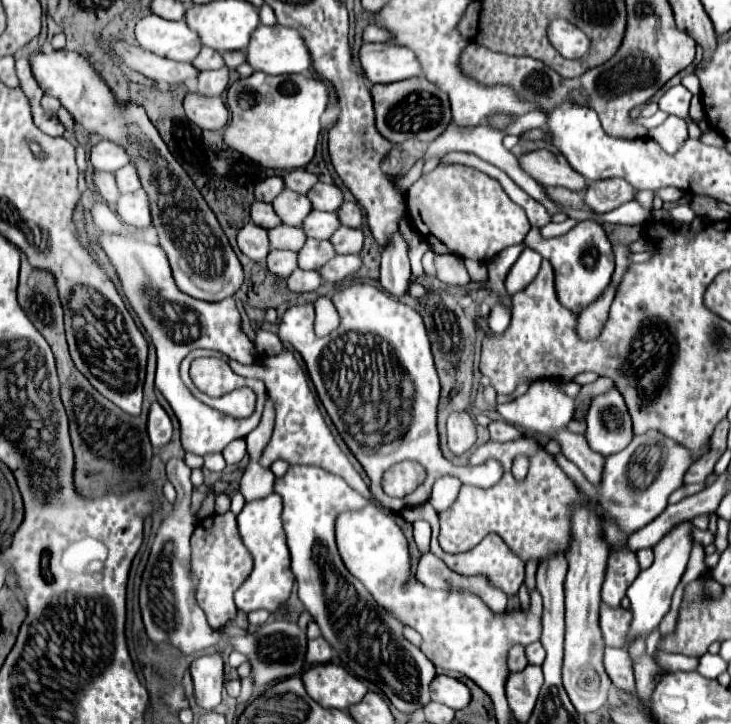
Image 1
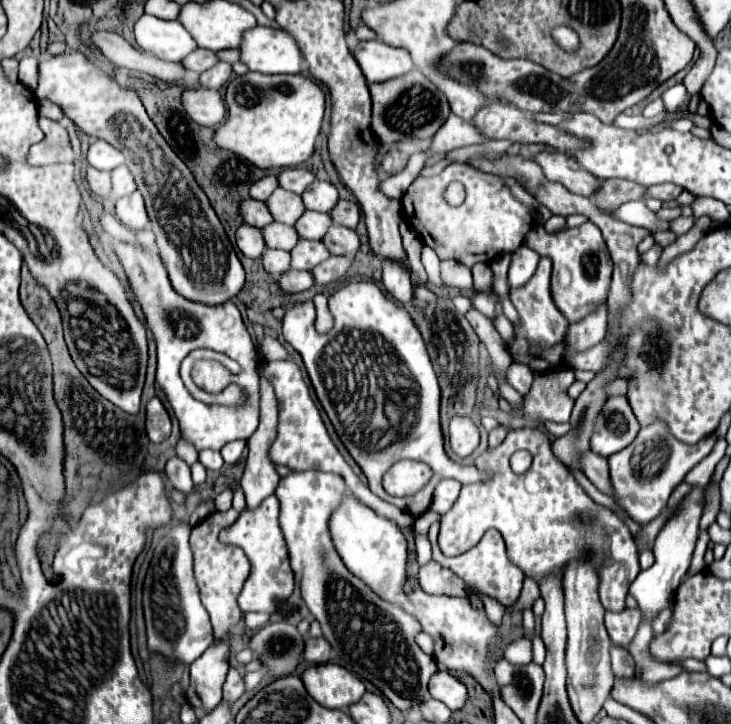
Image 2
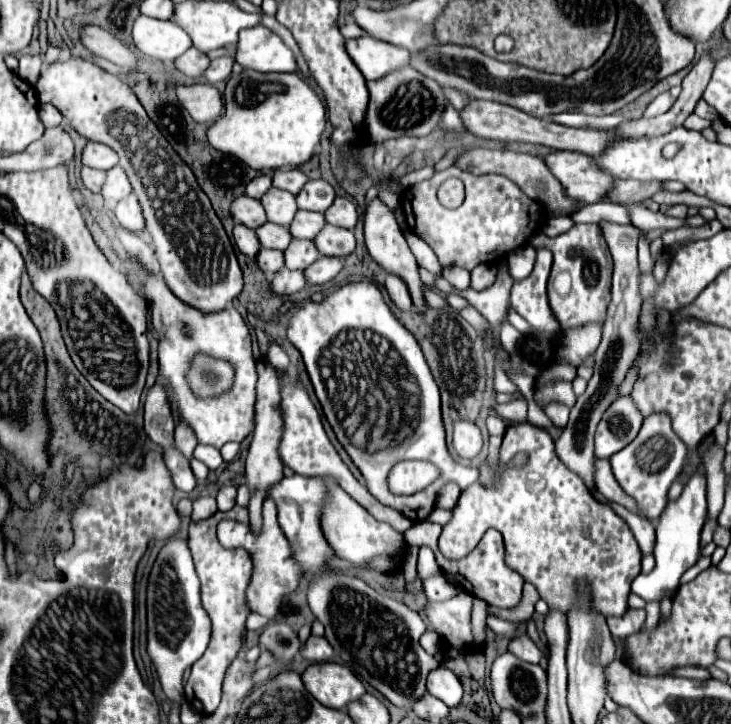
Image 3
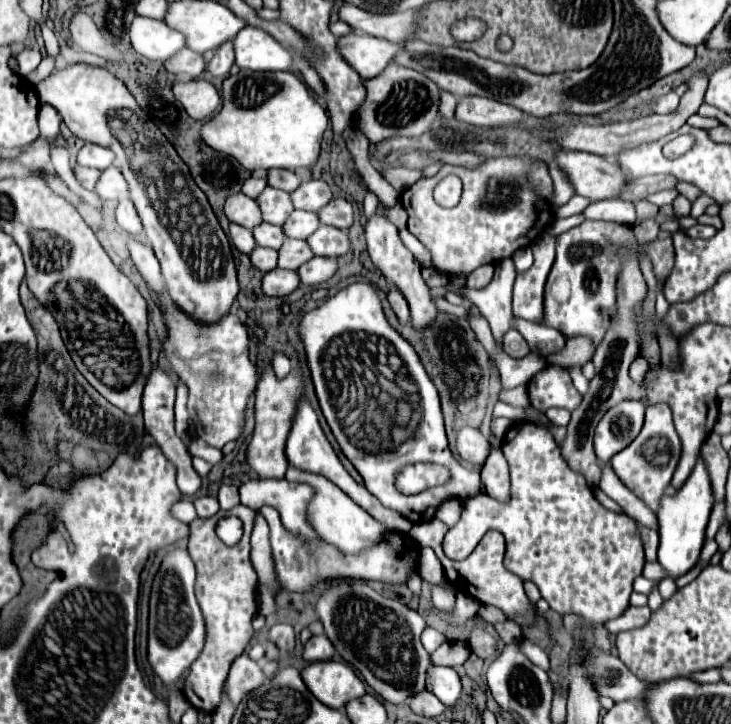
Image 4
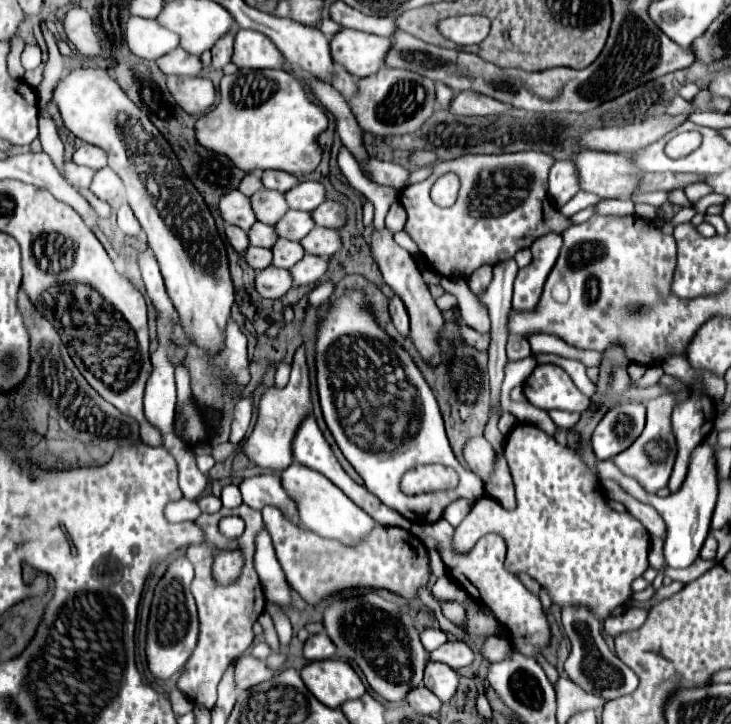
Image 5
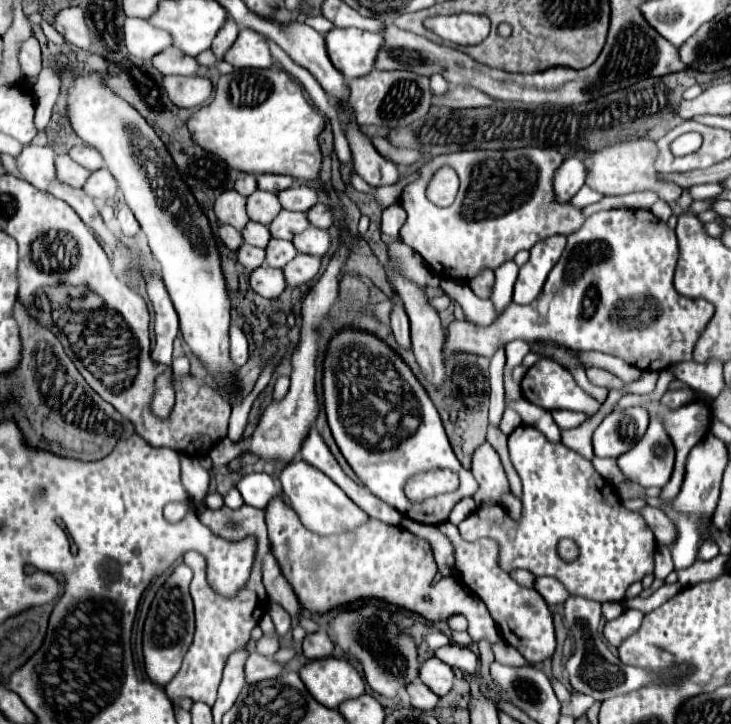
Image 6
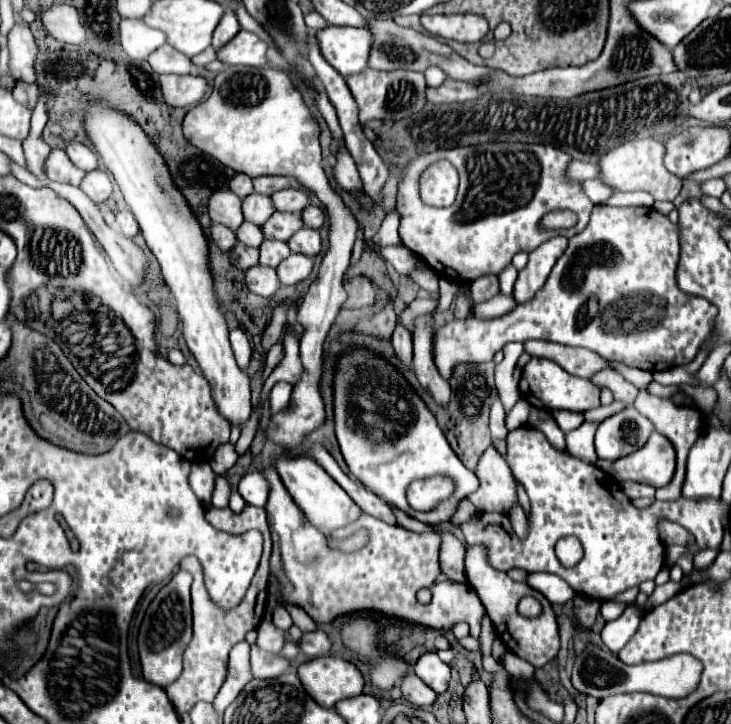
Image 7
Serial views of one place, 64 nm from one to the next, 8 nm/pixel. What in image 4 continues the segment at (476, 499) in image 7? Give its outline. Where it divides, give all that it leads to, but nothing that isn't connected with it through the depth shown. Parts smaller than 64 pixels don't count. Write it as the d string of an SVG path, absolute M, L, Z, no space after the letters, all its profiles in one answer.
M462 428L458 432L458 454L462 456L462 460L472 462L482 466L490 454L490 444L488 440L482 436L480 430L474 428Z

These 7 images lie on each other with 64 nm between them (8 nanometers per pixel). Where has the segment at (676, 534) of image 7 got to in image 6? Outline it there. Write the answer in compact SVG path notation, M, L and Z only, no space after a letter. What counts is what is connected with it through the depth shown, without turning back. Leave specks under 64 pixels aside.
M646 506L644 510L642 510L642 516L646 518L646 522L648 522L648 526L652 528L652 532L654 532L654 536L656 536L656 540L660 542L660 544L666 544L666 546L670 546L674 540L676 540L676 526L672 524L672 520L660 510L660 508L652 508L652 506Z

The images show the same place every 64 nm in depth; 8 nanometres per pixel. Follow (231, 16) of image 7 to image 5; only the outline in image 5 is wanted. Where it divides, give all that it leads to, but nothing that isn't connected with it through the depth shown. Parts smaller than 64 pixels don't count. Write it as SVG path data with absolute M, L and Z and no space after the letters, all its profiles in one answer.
M228 32L224 34L214 46L212 46L212 66L222 70L224 64L230 62L232 58L232 42L234 42L234 34Z

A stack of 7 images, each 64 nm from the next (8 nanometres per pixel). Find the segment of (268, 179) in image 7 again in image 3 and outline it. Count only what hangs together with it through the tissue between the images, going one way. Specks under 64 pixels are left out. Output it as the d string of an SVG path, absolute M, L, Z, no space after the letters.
M278 168L278 170L274 170L274 176L272 176L272 184L276 188L280 188L280 190L288 190L290 194L300 192L300 188L304 186L304 182L308 182L308 178L298 168L292 168L292 170Z

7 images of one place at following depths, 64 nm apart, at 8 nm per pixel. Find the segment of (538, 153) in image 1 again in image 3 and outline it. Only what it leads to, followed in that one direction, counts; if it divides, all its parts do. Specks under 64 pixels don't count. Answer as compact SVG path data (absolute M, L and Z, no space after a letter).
M550 152L544 160L574 200L584 200L586 204L600 202L608 196L610 188L614 188L616 178L602 172L592 156L580 152Z

